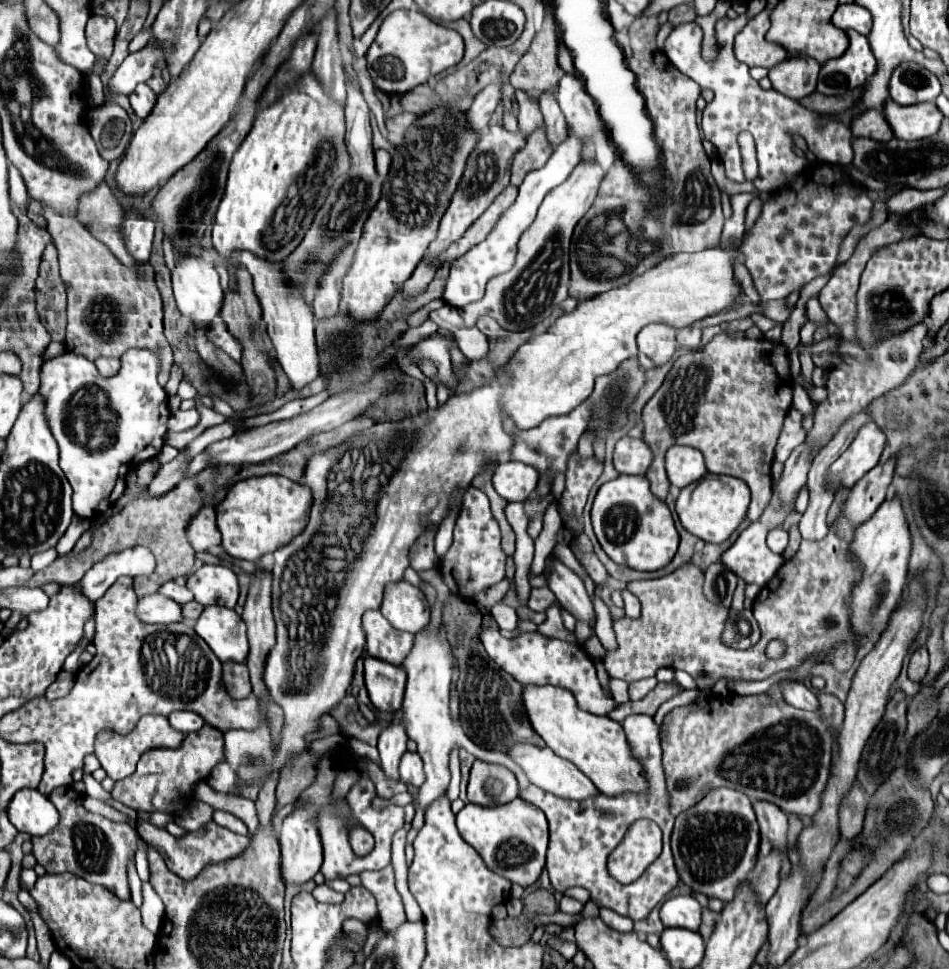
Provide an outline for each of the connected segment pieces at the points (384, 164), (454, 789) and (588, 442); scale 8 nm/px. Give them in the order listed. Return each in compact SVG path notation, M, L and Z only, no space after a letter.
M379 149L379 151L375 151L375 163L377 163L379 175L385 177L389 173L389 169L391 169L391 155L387 151Z
M455 746L450 755L450 771L451 781L446 792L449 801L454 801L459 798L460 793L460 781L461 781L461 770L460 770L460 759L459 759L459 746Z
M585 431L580 437L578 443L578 452L581 455L581 457L585 458L594 454L592 440L593 433L589 433L589 431Z

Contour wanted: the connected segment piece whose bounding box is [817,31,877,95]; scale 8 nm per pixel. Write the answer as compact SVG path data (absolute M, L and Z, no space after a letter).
M847 31L847 35L849 49L821 67L817 91L823 95L845 95L847 91L863 87L877 69L867 37L857 31Z

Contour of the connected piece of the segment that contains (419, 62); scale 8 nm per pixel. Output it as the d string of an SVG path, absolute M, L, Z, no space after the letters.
M393 11L383 21L377 39L367 51L367 69L371 73L373 83L381 91L395 95L407 93L413 87L427 83L429 77L457 65L461 59L463 59L463 39L455 31L431 21L423 13Z

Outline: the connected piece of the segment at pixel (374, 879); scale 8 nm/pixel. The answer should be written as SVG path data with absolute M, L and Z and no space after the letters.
M385 867L381 871L373 873L361 873L361 883L367 887L375 897L380 915L381 929L395 931L399 925L407 921L405 911L403 911L403 901L401 895L395 889L395 879L393 879L393 867Z

